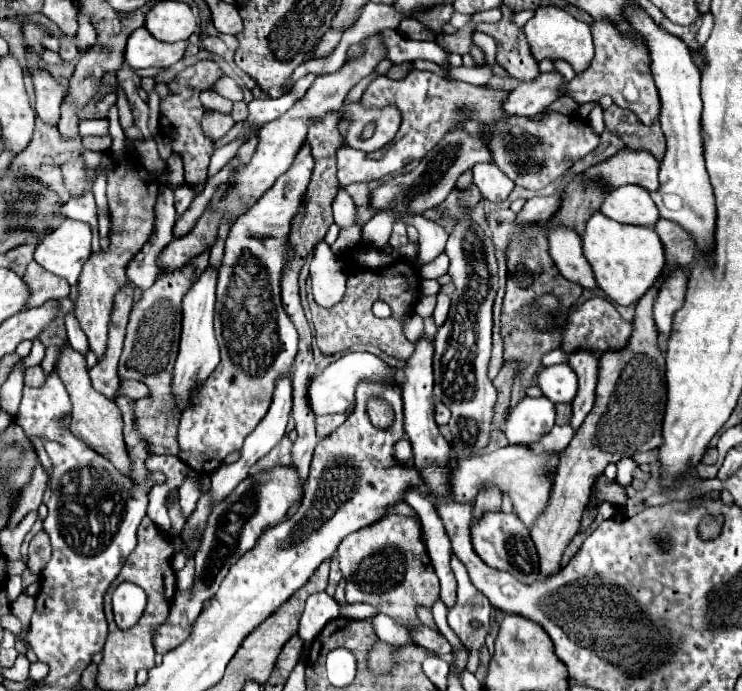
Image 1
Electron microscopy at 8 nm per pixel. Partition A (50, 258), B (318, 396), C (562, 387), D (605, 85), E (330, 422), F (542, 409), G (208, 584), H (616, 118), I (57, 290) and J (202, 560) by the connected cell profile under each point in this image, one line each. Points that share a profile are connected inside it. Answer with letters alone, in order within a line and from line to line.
A
B
C
D
E
F
G J
H
I

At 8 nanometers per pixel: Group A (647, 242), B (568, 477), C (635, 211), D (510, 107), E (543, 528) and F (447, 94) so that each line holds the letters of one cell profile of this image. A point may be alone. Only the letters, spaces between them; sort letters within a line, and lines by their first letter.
A
B E
C
D
F

